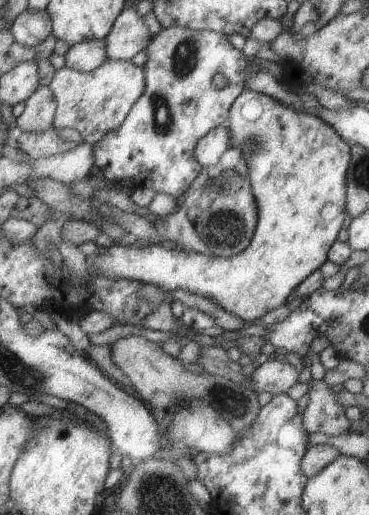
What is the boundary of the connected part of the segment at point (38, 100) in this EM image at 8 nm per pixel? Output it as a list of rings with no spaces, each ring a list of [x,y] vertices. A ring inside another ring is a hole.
[[[40,86],[24,104],[25,111],[17,117],[19,132],[45,131],[53,127],[57,102],[51,88]]]

